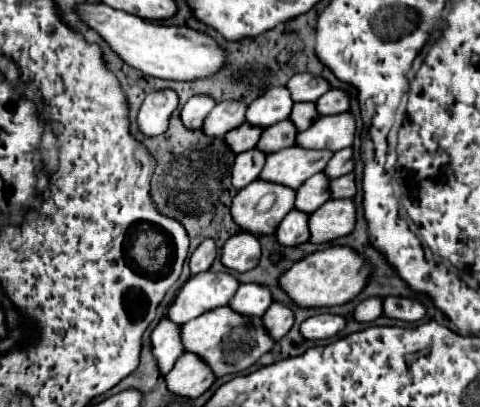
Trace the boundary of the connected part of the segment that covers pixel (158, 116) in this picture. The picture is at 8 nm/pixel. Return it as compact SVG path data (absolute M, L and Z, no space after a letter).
M160 89L160 91L148 93L138 113L140 131L150 137L164 133L168 129L170 115L176 111L176 107L178 107L176 91Z

